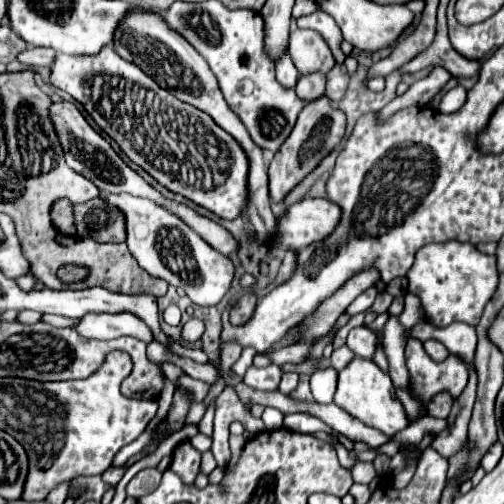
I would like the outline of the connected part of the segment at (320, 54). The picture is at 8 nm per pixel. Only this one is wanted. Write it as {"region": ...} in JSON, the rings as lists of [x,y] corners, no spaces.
{"region":[[[297,29],[290,33],[289,51],[300,73],[328,73],[334,65],[334,55],[324,37],[312,29]]]}

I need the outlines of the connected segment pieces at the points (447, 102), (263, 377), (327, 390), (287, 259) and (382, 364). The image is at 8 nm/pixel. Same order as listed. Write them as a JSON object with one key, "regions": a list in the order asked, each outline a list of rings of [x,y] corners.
{"regions":[[[[458,85],[458,87],[450,89],[450,91],[444,95],[438,111],[442,111],[442,113],[454,113],[454,111],[458,111],[458,109],[462,107],[464,99],[466,99],[466,89]]],[[[268,365],[264,369],[256,369],[256,367],[250,367],[246,377],[244,377],[244,383],[252,389],[258,389],[258,391],[266,391],[266,393],[272,393],[272,391],[278,391],[278,383],[282,379],[282,367],[278,365]]],[[[334,367],[320,369],[310,377],[310,389],[316,403],[324,403],[324,405],[332,403],[336,391],[336,379],[338,379],[338,371]]],[[[288,250],[284,253],[283,261],[274,284],[279,286],[290,279],[296,267],[297,252]]],[[[374,331],[374,333],[376,333],[376,337],[378,337],[378,345],[376,345],[376,351],[374,351],[372,361],[374,361],[384,373],[388,373],[388,359],[386,359],[384,345],[382,345],[382,331]]]]}

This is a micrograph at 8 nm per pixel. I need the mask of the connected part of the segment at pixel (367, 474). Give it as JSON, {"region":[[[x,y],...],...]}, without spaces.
{"region":[[[350,451],[350,457],[352,457],[352,461],[354,461],[352,471],[350,471],[352,477],[354,477],[354,481],[368,485],[368,483],[374,479],[374,465],[368,463],[368,461],[360,461],[354,451]]]}

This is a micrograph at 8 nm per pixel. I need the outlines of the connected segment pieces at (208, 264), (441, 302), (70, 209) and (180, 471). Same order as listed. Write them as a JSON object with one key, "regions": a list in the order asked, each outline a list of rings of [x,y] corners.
{"regions":[[[[100,193],[100,197],[106,197],[112,205],[116,205],[124,211],[124,215],[128,219],[128,223],[126,223],[128,249],[146,273],[150,273],[152,277],[160,277],[174,287],[182,287],[194,305],[210,307],[210,305],[218,305],[224,299],[224,295],[228,293],[228,287],[234,279],[234,263],[226,255],[220,255],[198,233],[194,233],[184,221],[180,221],[168,209],[152,203],[150,199],[142,199],[142,197],[134,197],[134,195],[106,195],[106,193]]],[[[432,243],[416,251],[414,265],[410,267],[406,279],[408,293],[420,299],[424,317],[434,327],[442,329],[454,321],[478,325],[486,303],[492,299],[498,287],[498,263],[494,255],[478,251],[472,243]]],[[[58,199],[52,207],[52,221],[60,233],[76,233],[74,225],[74,205],[68,199]]],[[[184,439],[174,449],[170,469],[182,479],[184,485],[194,485],[194,479],[200,473],[200,457],[202,453],[192,447],[190,439]]]]}

